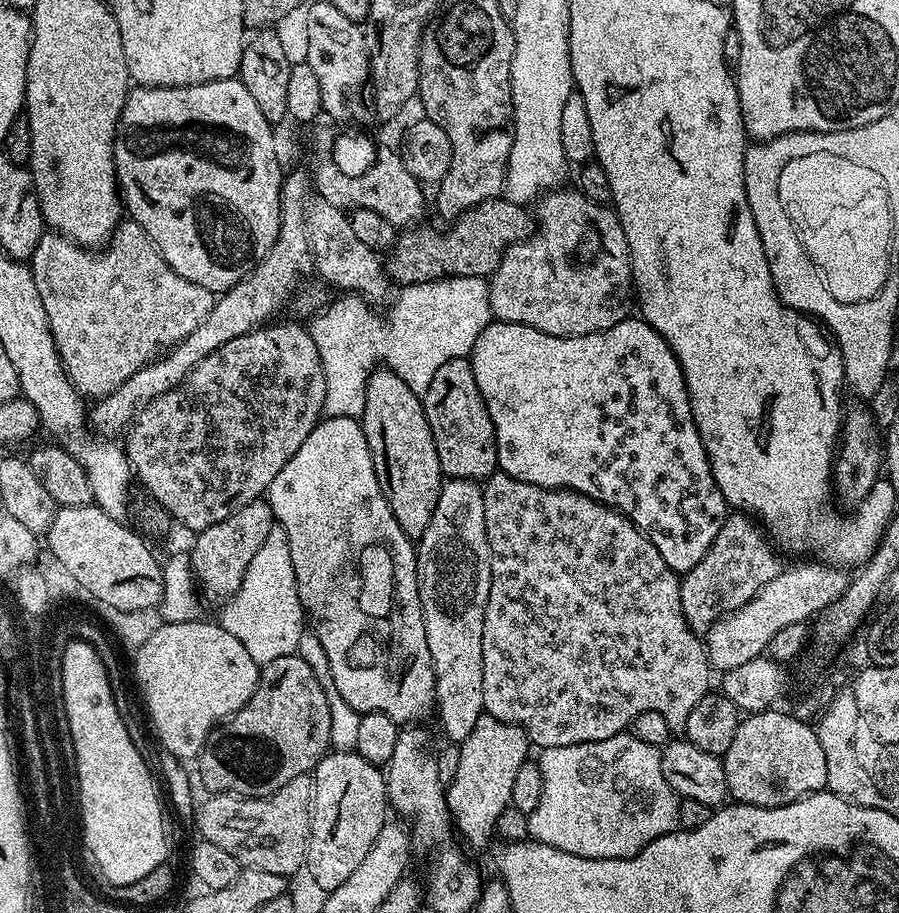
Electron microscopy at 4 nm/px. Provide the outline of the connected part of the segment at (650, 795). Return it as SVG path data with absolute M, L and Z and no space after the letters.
M627 731L619 732L614 738L606 738L598 742L582 742L574 746L554 746L553 748L543 749L539 753L538 763L542 770L542 798L538 801L538 806L528 813L528 834L531 839L546 846L554 846L566 854L578 854L582 858L594 858L595 860L621 860L630 858L638 854L654 838L662 838L667 832L677 831L678 828L678 810L680 809L680 800L676 791L666 782L666 774L662 774L661 749L655 744L647 744L629 734Z

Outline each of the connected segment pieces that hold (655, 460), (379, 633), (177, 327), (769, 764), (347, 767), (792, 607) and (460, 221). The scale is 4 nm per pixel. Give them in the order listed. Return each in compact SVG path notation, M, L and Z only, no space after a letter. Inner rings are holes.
M629 318L610 326L610 330L585 336L551 336L525 324L490 322L486 330L482 330L482 334L478 336L478 342L474 342L470 359L474 382L478 382L478 390L482 390L486 410L490 410L490 422L494 422L496 467L499 471L510 474L510 478L518 482L530 482L543 488L566 488L569 492L580 492L618 509L650 538L650 542L654 542L654 546L658 546L662 558L666 558L666 566L670 566L678 574L694 570L694 566L698 566L698 562L706 558L706 552L710 550L714 538L718 538L718 530L722 530L722 522L730 515L730 509L722 490L718 490L714 482L708 455L694 422L682 366L672 353L672 347L645 320Z
M329 416L321 419L319 424L310 430L310 438L298 446L294 458L278 470L274 482L270 482L266 493L268 505L272 507L275 523L283 528L290 542L290 562L294 562L294 578L301 606L305 617L310 621L311 631L315 632L322 650L326 650L326 662L330 662L330 678L334 678L334 686L346 702L356 712L377 712L386 714L397 726L408 726L413 722L424 722L436 710L436 679L434 666L430 658L430 646L426 646L426 626L422 618L422 602L418 598L418 578L416 577L416 549L413 537L407 536L398 526L398 518L390 510L382 490L378 486L378 474L374 474L374 462L370 454L370 446L366 442L364 425L355 416Z
M131 218L116 227L116 233L103 250L81 248L62 235L45 234L34 250L30 267L64 373L84 398L103 398L127 384L130 377L153 357L198 330L216 304L214 293L182 278L182 274L165 262L146 230Z
M776 711L745 715L736 728L734 742L730 742L730 750L726 750L722 758L728 790L733 801L753 804L759 808L777 808L810 796L814 792L823 792L828 787L826 753L822 750L822 742L818 738L816 728L812 724L802 722L791 711Z
M355 750L329 751L314 769L314 794L312 795L312 825L306 872L325 893L333 892L360 863L374 846L378 830L389 819L388 782L377 765L366 762Z
M811 562L800 564L797 568L785 567L779 574L762 586L762 590L746 606L736 612L717 620L706 633L708 662L713 669L720 668L721 673L734 670L738 666L746 666L754 658L765 655L770 638L778 634L786 626L794 626L819 617L825 608L830 607L850 583L850 576L843 567Z
M497 198L482 202L471 208L470 211L455 217L449 224L452 225L445 230L444 236L440 232L435 232L432 228L420 228L421 226L405 231L391 249L390 255L387 257L389 260L386 260L389 281L396 283L397 280L397 285L407 286L430 282L431 280L442 280L446 276L491 277L497 266L502 262L504 251L511 244L517 244L520 240L527 240L534 231L534 220L529 209L523 204L515 204L511 198Z

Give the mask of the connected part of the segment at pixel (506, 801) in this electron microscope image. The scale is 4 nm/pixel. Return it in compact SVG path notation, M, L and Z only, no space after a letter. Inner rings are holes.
M485 714L474 722L474 730L459 741L458 748L460 757L456 760L456 777L446 784L448 813L452 816L455 831L464 835L465 842L480 848L488 839L493 839L498 814L511 805L518 766L530 760L530 741L517 724L504 724L498 718Z

